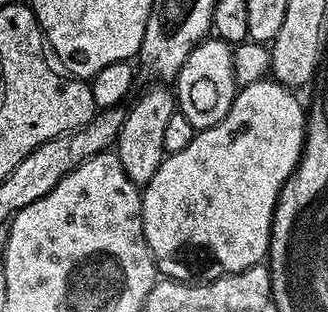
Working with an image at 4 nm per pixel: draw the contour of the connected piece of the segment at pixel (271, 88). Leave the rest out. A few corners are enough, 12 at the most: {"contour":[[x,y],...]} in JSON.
{"contour":[[273,80],[142,190],[163,279],[259,265],[306,110]]}

